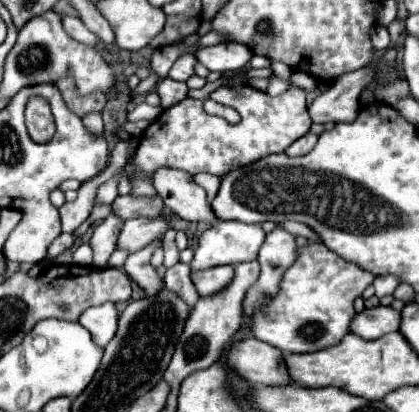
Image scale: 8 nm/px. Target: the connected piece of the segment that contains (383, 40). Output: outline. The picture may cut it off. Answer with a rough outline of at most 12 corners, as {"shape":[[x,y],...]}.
{"shape":[[386,27],[370,31],[376,51],[388,49],[390,35]]}

